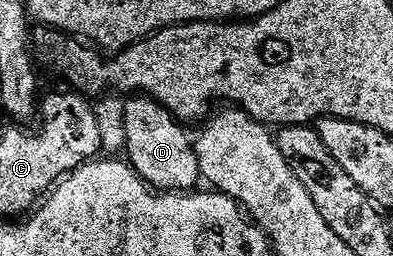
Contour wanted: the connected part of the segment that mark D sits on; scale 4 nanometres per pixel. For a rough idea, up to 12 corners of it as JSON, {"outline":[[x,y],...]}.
{"outline":[[148,95],[125,105],[127,160],[157,191],[202,180],[194,138]]}

